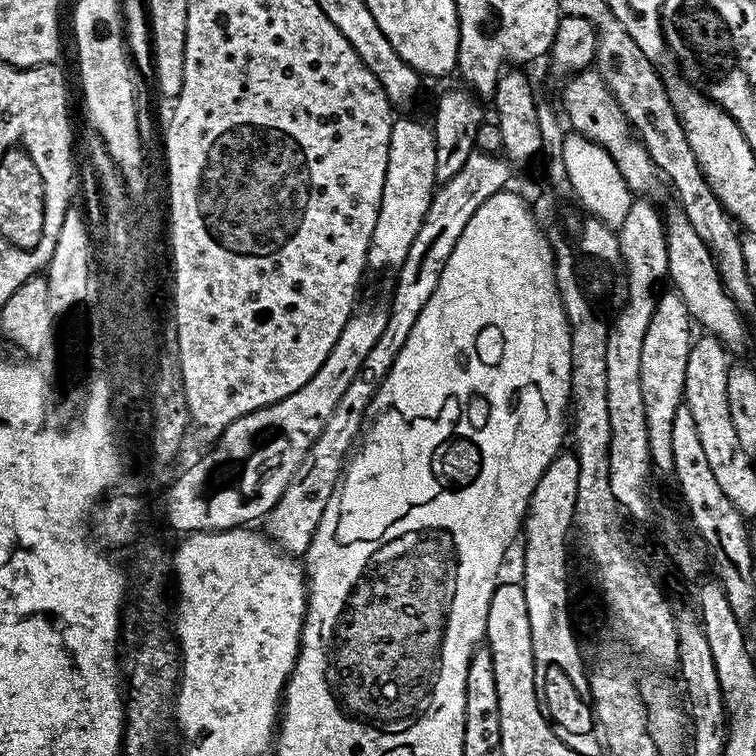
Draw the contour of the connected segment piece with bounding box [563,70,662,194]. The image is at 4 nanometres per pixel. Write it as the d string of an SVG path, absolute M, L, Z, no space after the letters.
M595 70L577 72L567 81L564 88L564 112L567 123L572 124L579 135L587 140L594 140L601 144L614 158L622 178L626 178L626 186L633 194L648 194L659 184L662 184L662 177L656 164L650 158L650 154L644 149L644 145L634 135L632 126L629 124L626 114L618 106L614 94L606 86L600 73Z

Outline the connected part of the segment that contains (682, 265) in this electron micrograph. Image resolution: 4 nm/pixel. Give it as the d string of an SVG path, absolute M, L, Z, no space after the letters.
M679 210L667 213L666 231L668 233L667 279L672 280L671 287L679 292L689 317L699 327L701 324L704 327L701 329L707 335L720 341L731 353L742 351L744 343L748 340L748 328L744 325L746 320L736 309L736 303L728 297L728 291L724 289L724 284L720 281L716 260L712 257L712 252L706 246L706 242L702 242L702 238L698 238L698 234L694 231L694 226L690 226L686 214Z

